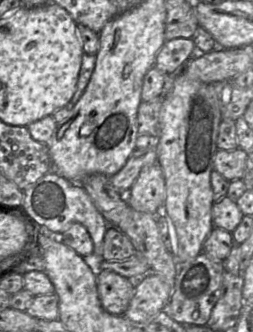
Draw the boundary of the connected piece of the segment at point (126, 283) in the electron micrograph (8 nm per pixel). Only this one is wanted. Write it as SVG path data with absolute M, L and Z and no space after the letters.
M99 270L96 285L103 309L111 315L123 316L134 295L135 281L112 271Z

